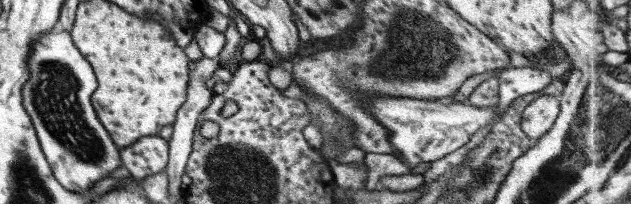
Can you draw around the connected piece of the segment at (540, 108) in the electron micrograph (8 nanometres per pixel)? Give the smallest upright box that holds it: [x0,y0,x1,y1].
[518,95,559,140]

